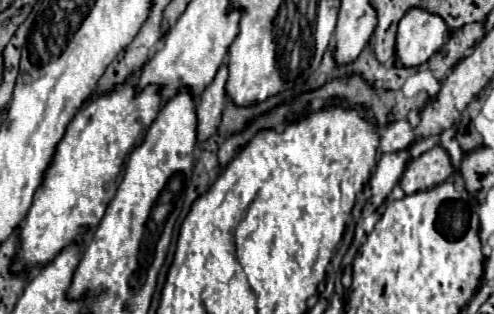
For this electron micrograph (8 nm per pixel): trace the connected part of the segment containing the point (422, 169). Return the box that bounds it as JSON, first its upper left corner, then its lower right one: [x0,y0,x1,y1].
[400,146,454,194]

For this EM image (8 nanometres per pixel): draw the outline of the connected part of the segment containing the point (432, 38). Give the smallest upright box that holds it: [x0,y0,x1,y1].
[396,8,448,68]

